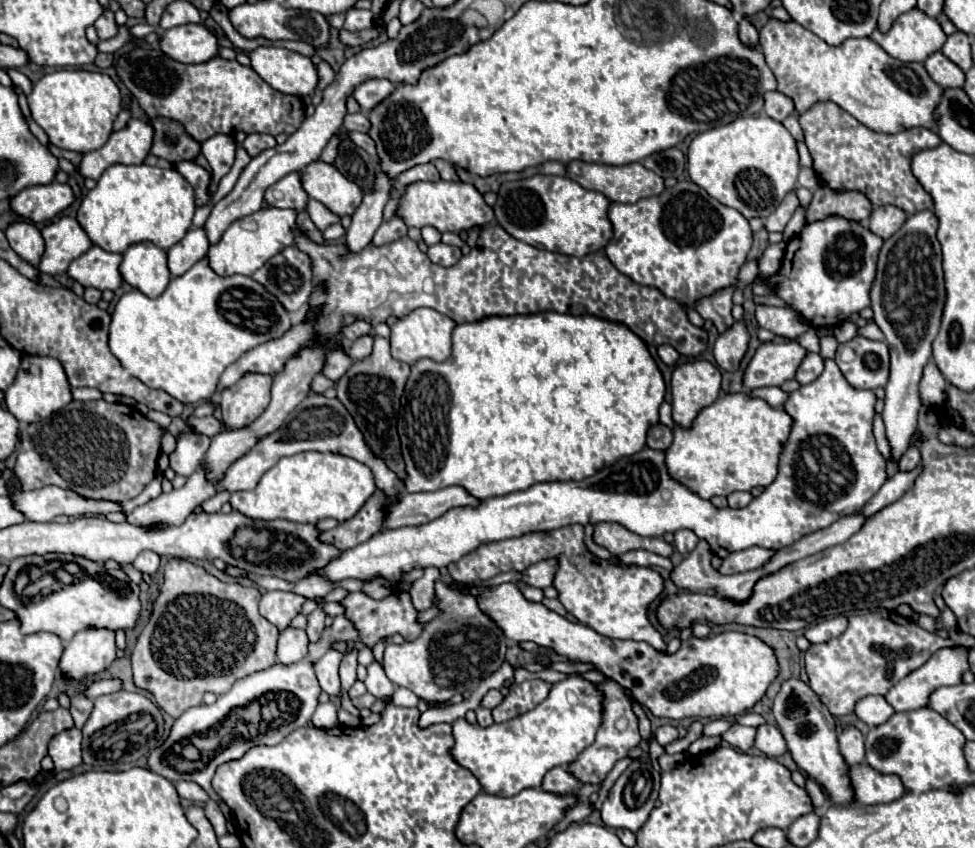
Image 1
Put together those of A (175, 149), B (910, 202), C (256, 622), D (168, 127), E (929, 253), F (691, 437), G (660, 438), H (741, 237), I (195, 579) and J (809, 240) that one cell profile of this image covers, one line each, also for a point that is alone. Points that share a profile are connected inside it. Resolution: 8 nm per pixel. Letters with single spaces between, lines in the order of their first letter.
A D
B
C I
E
F
G
H
J

